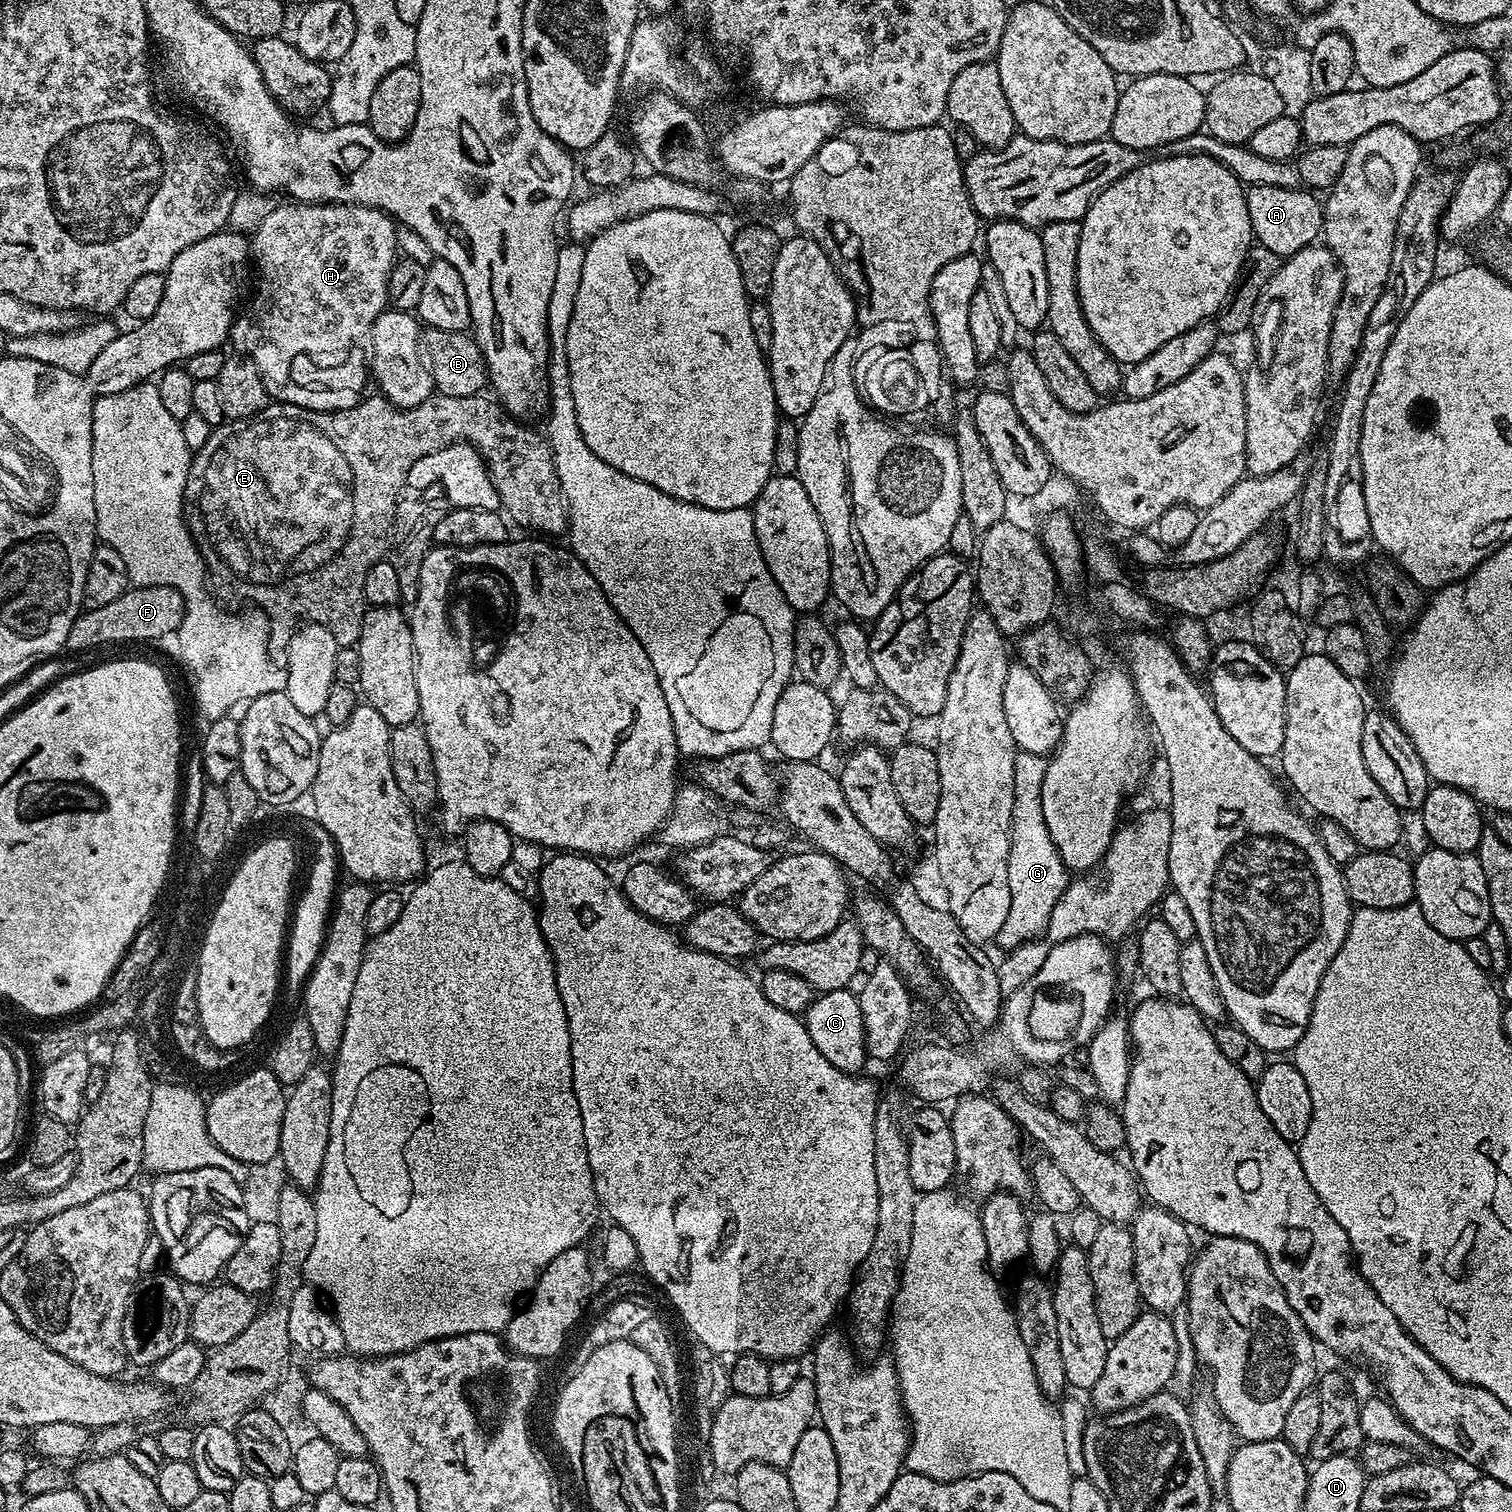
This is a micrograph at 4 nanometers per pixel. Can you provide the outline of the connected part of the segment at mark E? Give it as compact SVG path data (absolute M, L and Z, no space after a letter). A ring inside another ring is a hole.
M373 394L372 397L361 399L359 404L353 406L353 408L347 408L341 412L315 412L309 408L299 408L293 404L282 404L279 402L269 403L267 408L263 408L260 415L252 417L251 420L241 423L239 426L233 427L231 423L225 422L218 428L214 428L210 434L210 438L206 438L206 446L202 446L202 450L198 450L194 453L192 458L192 465L188 471L188 477L186 478L186 490L184 491L184 520L188 524L190 534L194 538L194 542L200 547L200 557L204 560L205 569L210 570L210 584L217 593L221 592L224 596L237 596L240 600L249 600L252 606L255 606L259 611L263 612L270 621L270 627L268 630L268 661L271 662L273 668L279 670L287 669L288 666L288 643L292 640L292 634L294 629L297 627L298 622L303 621L307 618L309 621L326 626L326 630L330 630L330 634L334 634L334 638L338 641L341 648L350 648L360 641L360 635L362 634L362 618L366 611L366 605L364 602L364 587L366 586L366 574L370 570L370 566L374 566L379 560L385 559L386 553L390 547L390 533L396 523L396 510L398 505L401 503L400 491L405 491L408 483L408 475L410 474L410 466L414 466L414 462L418 462L418 458L426 458L426 454L434 454L434 450L442 450L446 446L457 442L467 442L475 446L480 451L480 455L484 457L484 463L488 465L492 473L492 481L494 482L494 490L498 490L500 495L500 508L506 513L507 519L511 521L513 525L521 524L524 528L529 528L529 533L532 534L543 534L548 538L556 538L552 536L563 537L567 533L568 527L568 506L564 502L564 495L560 489L560 483L558 482L558 474L556 473L556 467L552 461L552 447L548 445L547 439L543 435L540 436L532 428L523 428L521 421L516 419L514 416L505 412L503 407L495 399L489 398L487 395L477 394L474 396L441 396L434 394L426 402L422 402L422 406L414 406L413 408L395 408L390 401L385 400L383 396L379 394Z

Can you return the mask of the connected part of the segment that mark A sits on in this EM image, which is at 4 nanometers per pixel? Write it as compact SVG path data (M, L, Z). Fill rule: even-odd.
M1251 186L1246 192L1246 210L1250 214L1250 226L1256 244L1266 246L1266 250L1274 250L1281 258L1294 255L1298 250L1315 245L1324 231L1324 205L1315 200L1311 191L1299 188L1283 188L1282 186Z

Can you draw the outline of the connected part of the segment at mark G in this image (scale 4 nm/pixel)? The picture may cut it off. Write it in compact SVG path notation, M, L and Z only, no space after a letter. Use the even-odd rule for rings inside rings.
M1017 751L1014 758L1014 810L1012 811L1012 837L1010 838L1010 858L1008 859L1008 881L1010 882L1010 912L1003 923L1001 932L997 934L995 943L1001 944L1004 950L1015 950L1028 943L1029 940L1035 940L1043 937L1048 931L1048 923L1050 922L1050 914L1054 910L1054 906L1062 898L1062 894L1068 889L1070 883L1070 873L1068 867L1062 862L1062 858L1058 854L1058 850L1054 846L1054 842L1050 838L1050 830L1046 826L1046 822L1042 818L1042 782L1046 778L1046 770L1048 769L1048 760L1038 754L1030 754L1029 752Z

